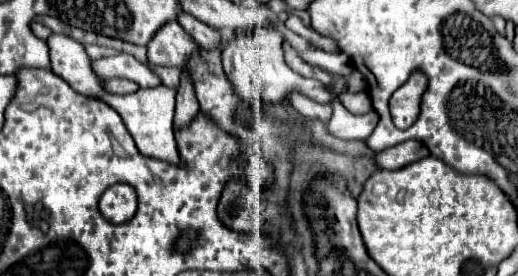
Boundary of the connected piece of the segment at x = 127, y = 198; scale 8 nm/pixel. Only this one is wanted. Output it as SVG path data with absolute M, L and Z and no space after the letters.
M117 183L107 189L99 201L101 215L111 223L125 223L133 219L137 211L137 193L127 183Z

